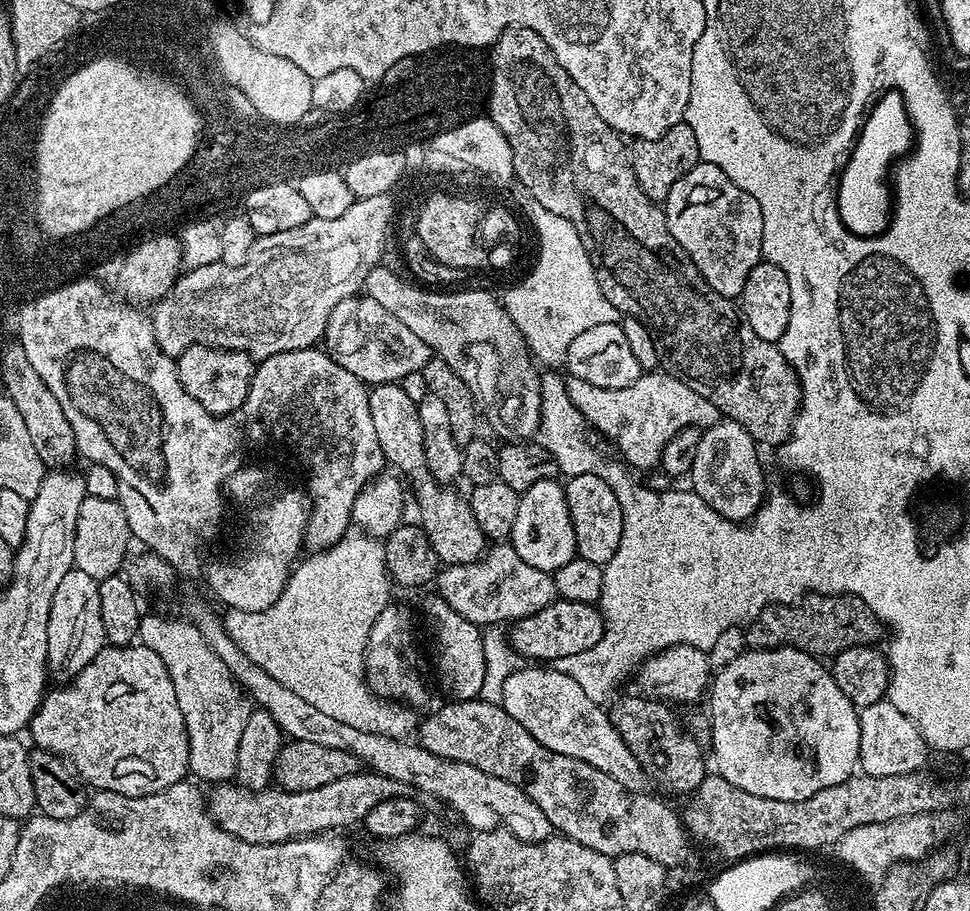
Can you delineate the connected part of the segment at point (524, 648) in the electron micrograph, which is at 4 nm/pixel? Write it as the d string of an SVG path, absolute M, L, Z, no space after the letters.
M556 599L553 603L515 621L509 631L509 643L523 659L532 662L555 662L567 655L580 654L601 641L604 633L603 613L593 604Z

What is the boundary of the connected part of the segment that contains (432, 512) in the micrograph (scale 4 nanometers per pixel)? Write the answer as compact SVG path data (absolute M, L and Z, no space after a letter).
M374 384L368 388L368 401L370 402L370 418L374 421L374 434L378 438L378 446L382 450L385 461L392 464L397 473L410 485L410 492L416 495L416 508L420 511L418 523L426 538L434 546L434 554L441 565L465 564L481 559L486 551L486 537L482 526L474 519L474 510L468 505L467 499L452 489L447 483L438 481L430 474L426 466L426 452L422 442L422 418L418 418L418 404L402 391L402 386L394 384Z

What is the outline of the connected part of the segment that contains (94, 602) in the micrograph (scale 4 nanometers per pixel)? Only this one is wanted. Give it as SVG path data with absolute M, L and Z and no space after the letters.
M73 567L62 578L54 593L54 602L50 602L50 626L48 627L48 671L53 677L57 676L60 682L67 682L77 676L93 658L106 647L102 614L98 602L98 581L90 578L90 574L82 574L82 570Z

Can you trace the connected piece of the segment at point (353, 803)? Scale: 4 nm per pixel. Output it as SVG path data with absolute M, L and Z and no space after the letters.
M361 770L358 774L350 774L346 778L337 778L334 782L328 783L326 786L318 786L318 790L302 790L301 792L286 792L282 788L275 786L264 786L259 790L249 790L247 787L241 786L236 782L217 783L211 790L210 795L207 797L206 803L208 806L208 813L212 815L212 821L219 826L222 830L226 830L234 838L238 838L243 844L250 844L259 846L261 844L285 844L287 840L293 838L307 838L313 834L328 834L333 830L340 830L336 828L348 828L351 824L359 825L366 818L366 814L370 814L373 806L378 806L378 802L386 802L386 798L398 798L399 796L409 795L410 787L406 782L395 781L394 778L384 777L380 773L371 770Z

